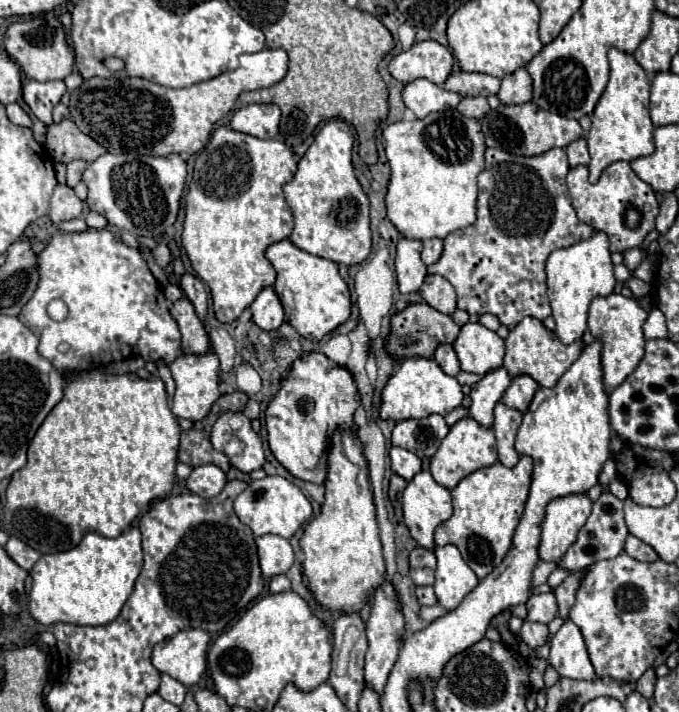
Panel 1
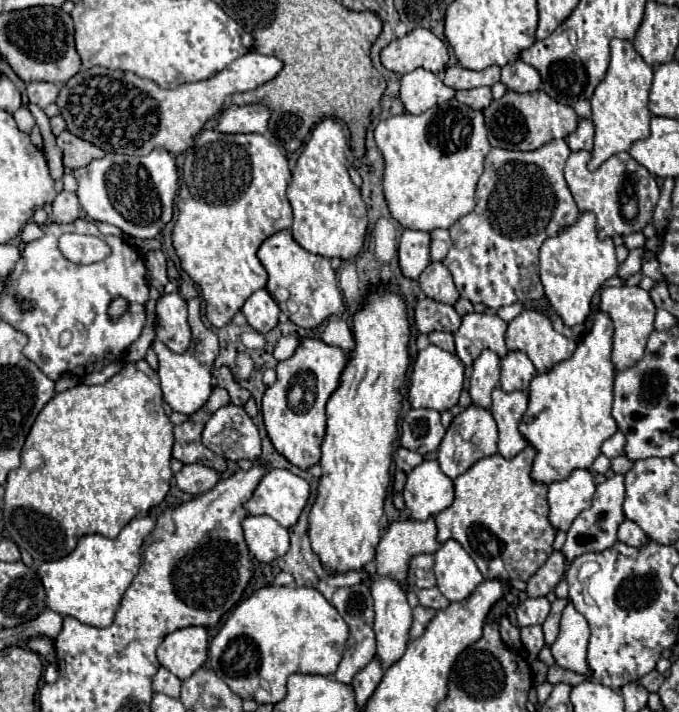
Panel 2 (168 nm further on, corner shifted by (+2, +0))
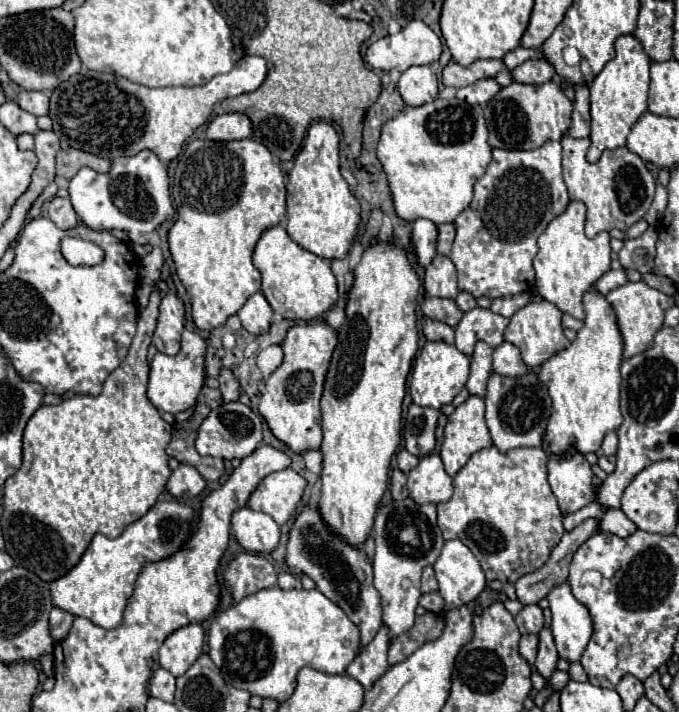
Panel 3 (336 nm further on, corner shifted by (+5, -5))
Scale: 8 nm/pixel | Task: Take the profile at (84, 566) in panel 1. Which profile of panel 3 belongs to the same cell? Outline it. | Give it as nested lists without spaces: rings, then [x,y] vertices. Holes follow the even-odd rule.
[[[157,502],[143,518],[129,524],[117,538],[95,534],[79,564],[49,584],[53,604],[73,616],[83,616],[101,628],[117,628],[123,620],[133,582],[145,562],[157,562],[177,552],[193,532],[193,510],[179,502]]]

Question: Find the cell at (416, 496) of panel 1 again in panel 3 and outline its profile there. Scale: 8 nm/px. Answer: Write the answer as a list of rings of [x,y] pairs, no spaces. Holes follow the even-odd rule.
[[[429,454],[407,474],[409,498],[417,504],[447,502],[453,494],[451,476],[443,470],[439,454]]]

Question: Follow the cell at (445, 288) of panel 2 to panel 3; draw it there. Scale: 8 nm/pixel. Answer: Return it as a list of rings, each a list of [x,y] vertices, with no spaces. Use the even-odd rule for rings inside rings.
[[[435,256],[433,262],[425,268],[423,276],[423,288],[429,296],[437,298],[451,298],[455,300],[459,290],[457,290],[457,272],[453,262],[447,256]]]

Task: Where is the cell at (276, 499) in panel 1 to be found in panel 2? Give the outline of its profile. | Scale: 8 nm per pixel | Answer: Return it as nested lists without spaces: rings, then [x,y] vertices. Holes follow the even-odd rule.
[[[270,469],[252,499],[244,505],[250,515],[270,515],[282,527],[292,527],[310,495],[308,481],[288,469]]]

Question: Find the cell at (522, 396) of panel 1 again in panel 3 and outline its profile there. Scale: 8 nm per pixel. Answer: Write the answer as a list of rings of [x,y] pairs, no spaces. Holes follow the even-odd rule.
[[[503,342],[495,352],[493,352],[493,372],[505,374],[509,378],[519,378],[521,374],[527,374],[529,368],[521,358],[521,352],[509,344]]]

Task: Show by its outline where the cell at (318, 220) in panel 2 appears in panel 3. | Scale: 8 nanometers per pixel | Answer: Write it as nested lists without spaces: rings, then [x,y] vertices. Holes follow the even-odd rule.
[[[313,122],[286,181],[287,234],[301,248],[327,258],[345,258],[361,224],[361,206],[339,172],[339,134],[327,122]]]

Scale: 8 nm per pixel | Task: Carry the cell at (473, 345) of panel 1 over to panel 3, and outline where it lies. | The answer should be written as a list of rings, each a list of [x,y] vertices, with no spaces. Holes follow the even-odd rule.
[[[473,308],[463,314],[461,322],[455,328],[455,346],[463,354],[473,354],[477,342],[487,342],[491,348],[503,344],[503,332],[509,324],[509,318],[493,314],[491,310]]]

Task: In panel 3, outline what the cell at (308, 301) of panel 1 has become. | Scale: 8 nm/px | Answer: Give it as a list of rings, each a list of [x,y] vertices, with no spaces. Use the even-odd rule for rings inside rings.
[[[273,226],[263,232],[253,252],[253,264],[263,276],[261,292],[273,311],[286,319],[309,322],[321,318],[339,298],[329,262],[295,244],[283,226]]]

